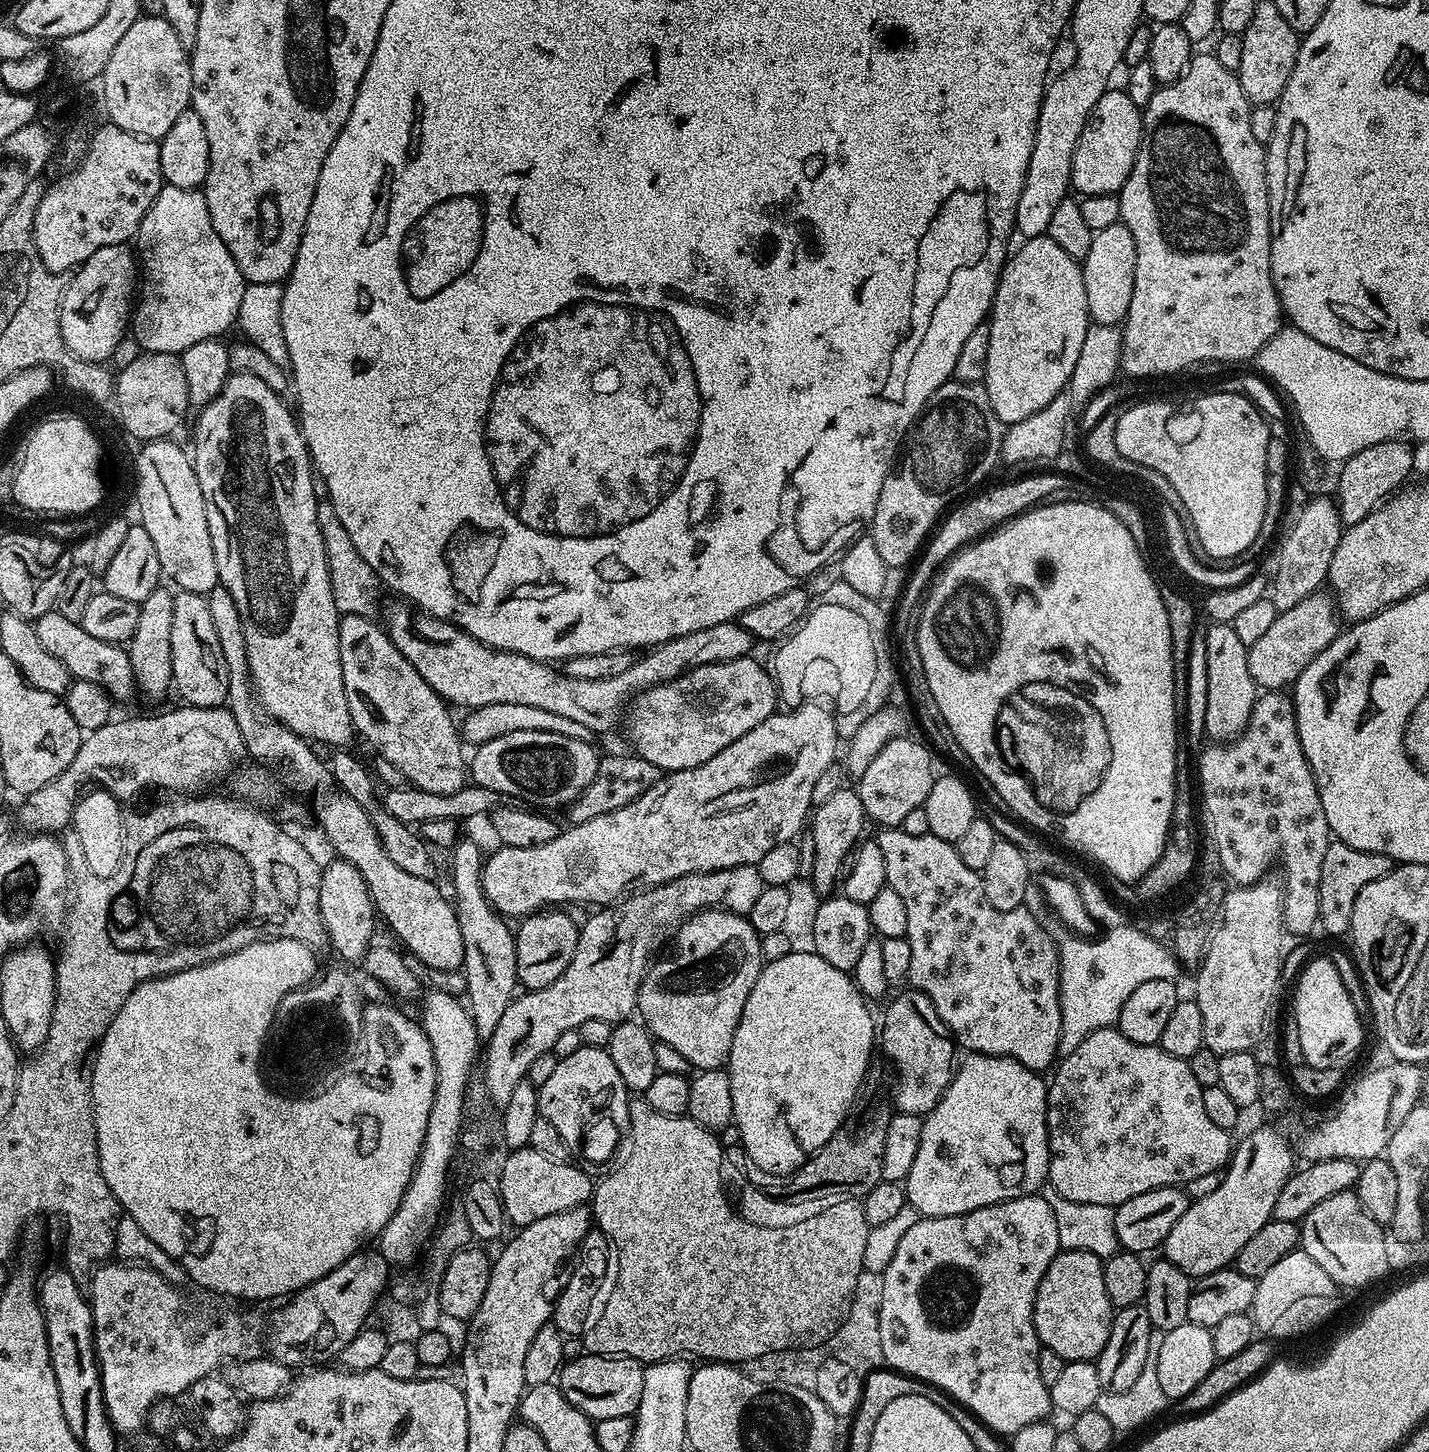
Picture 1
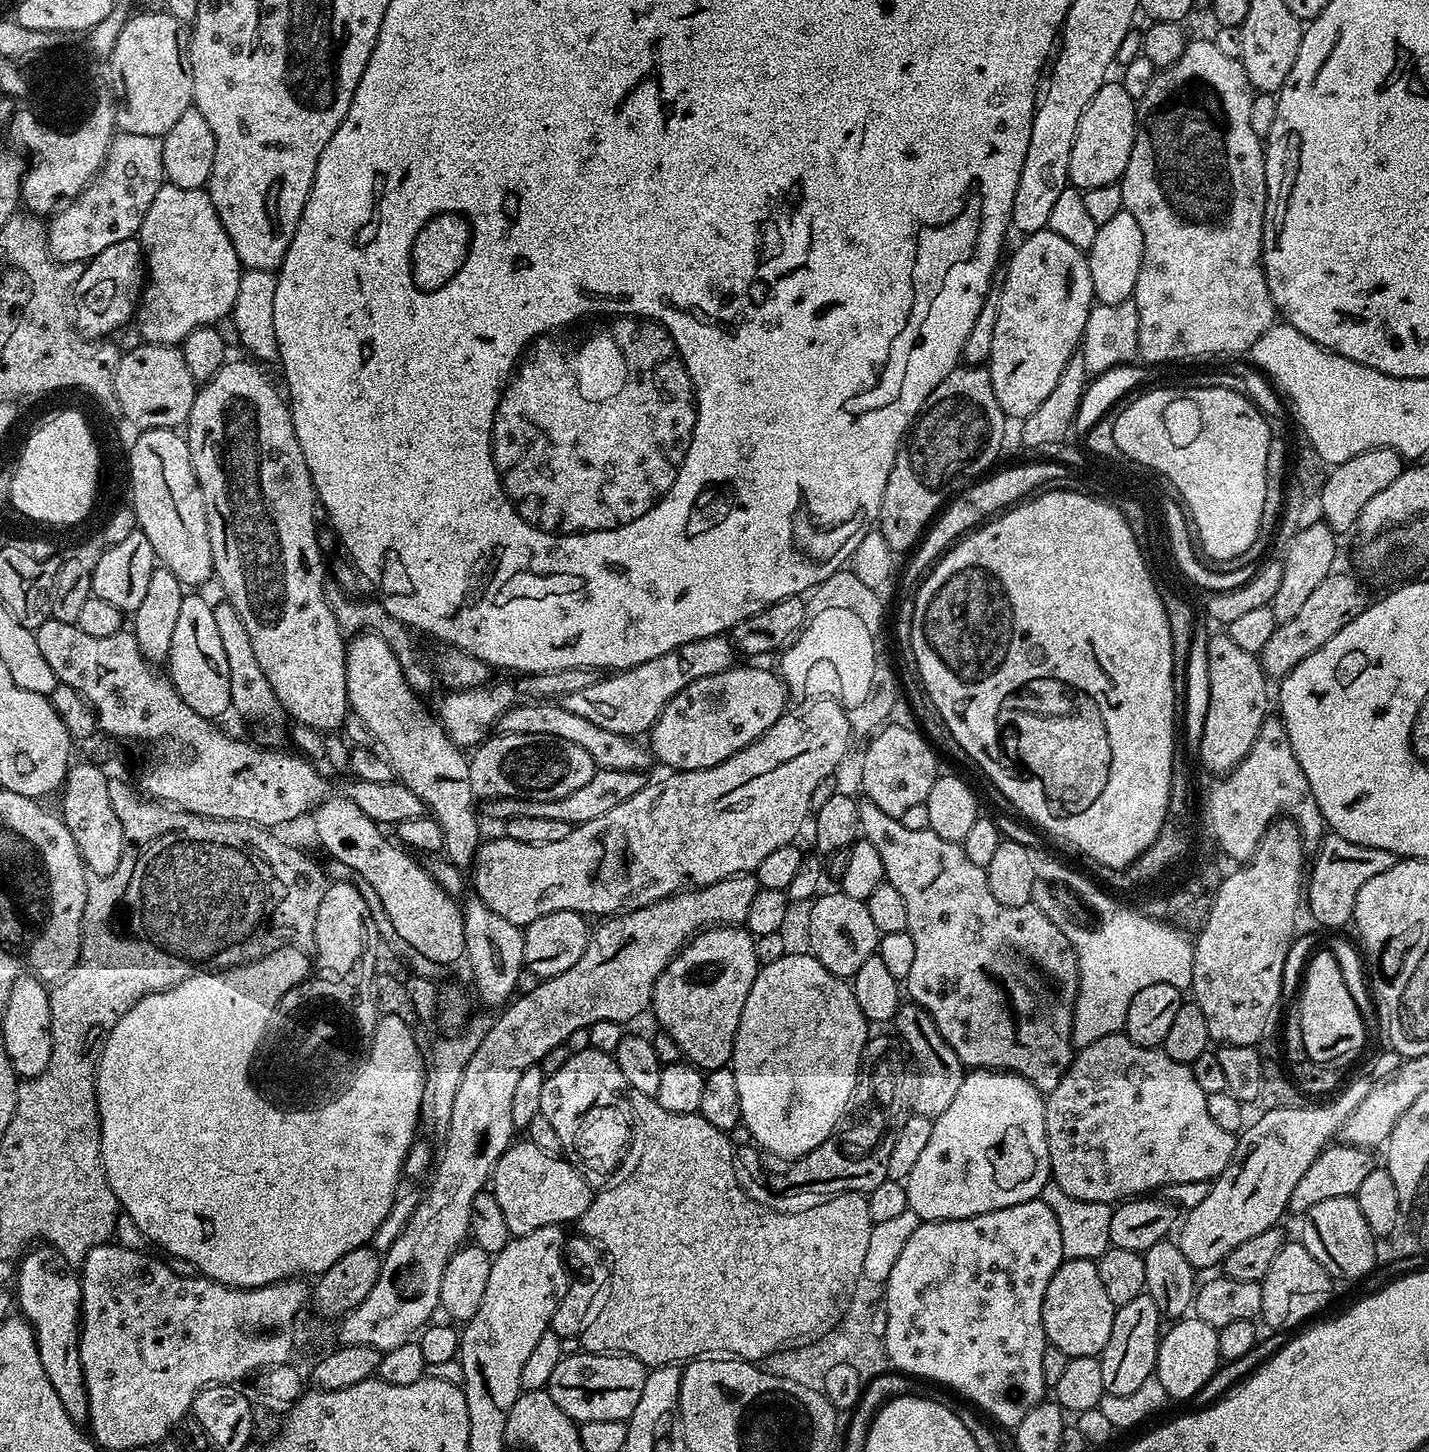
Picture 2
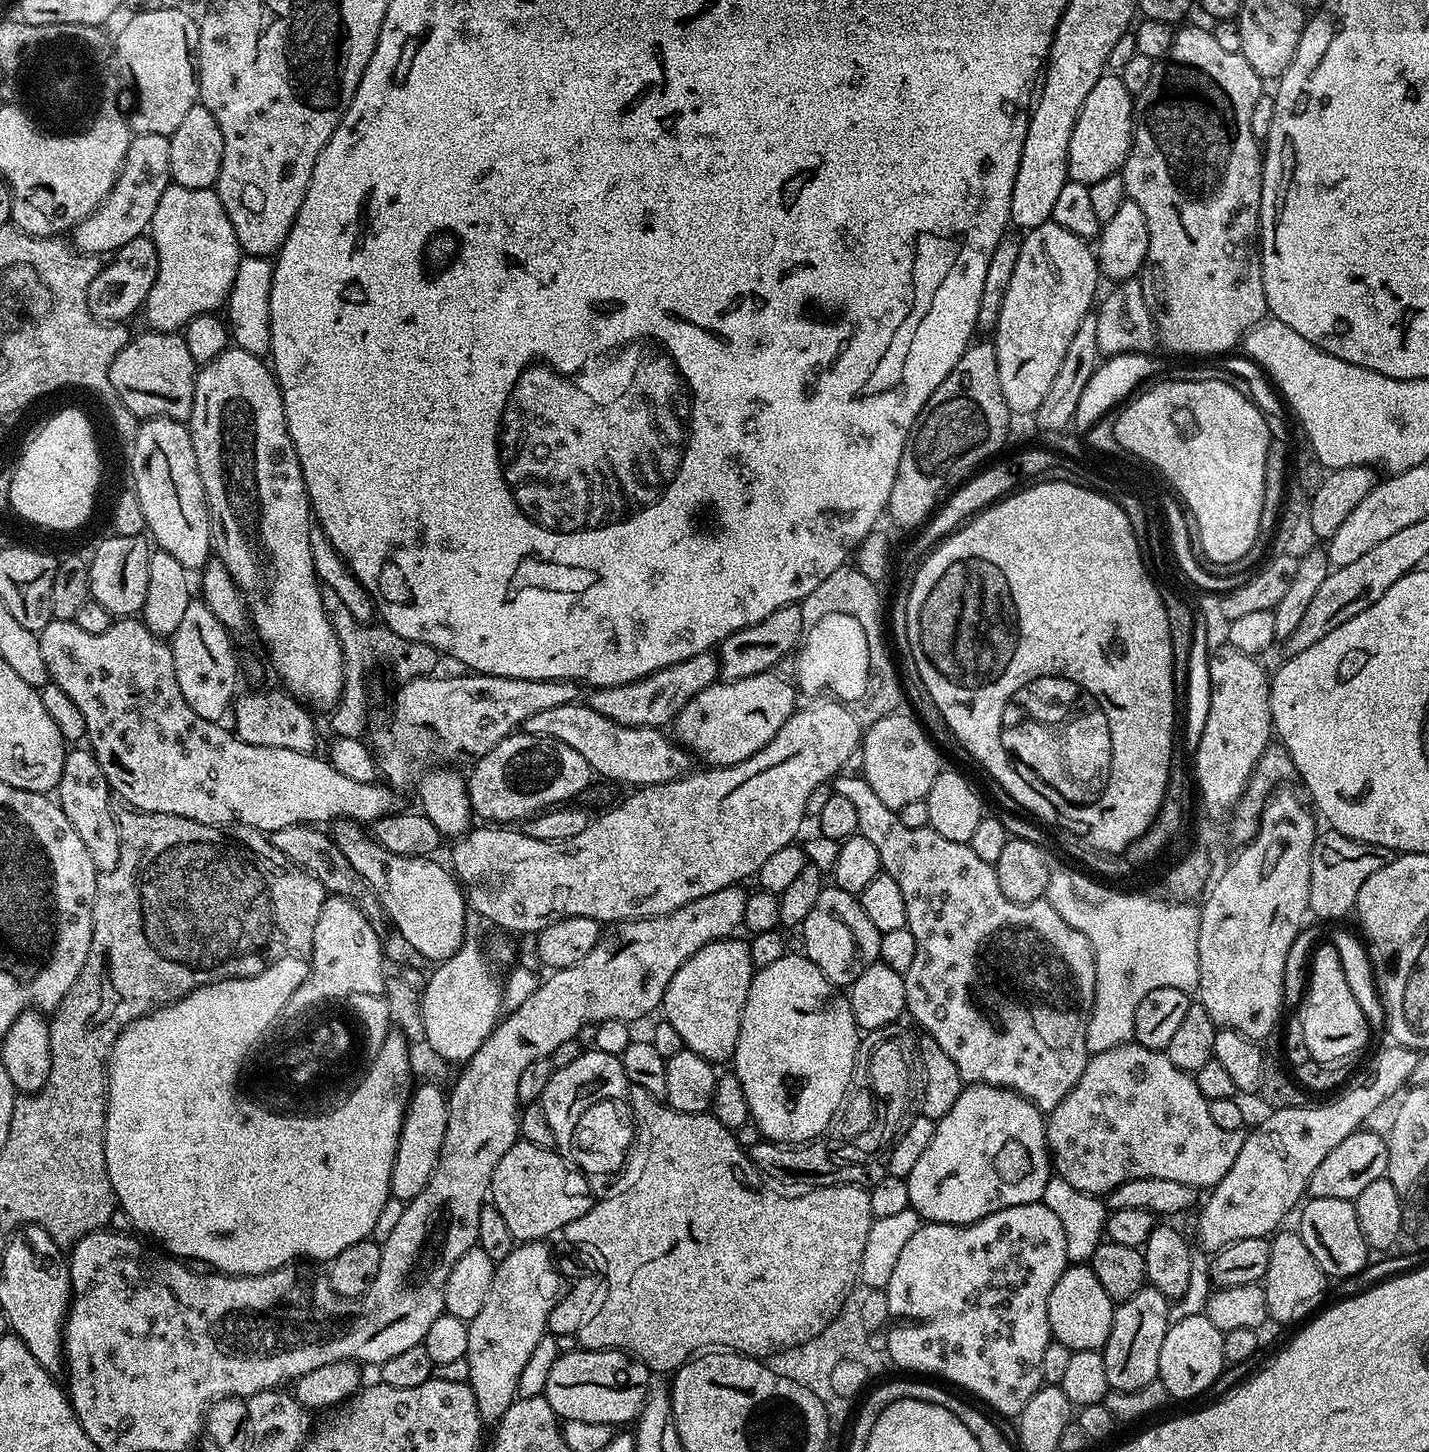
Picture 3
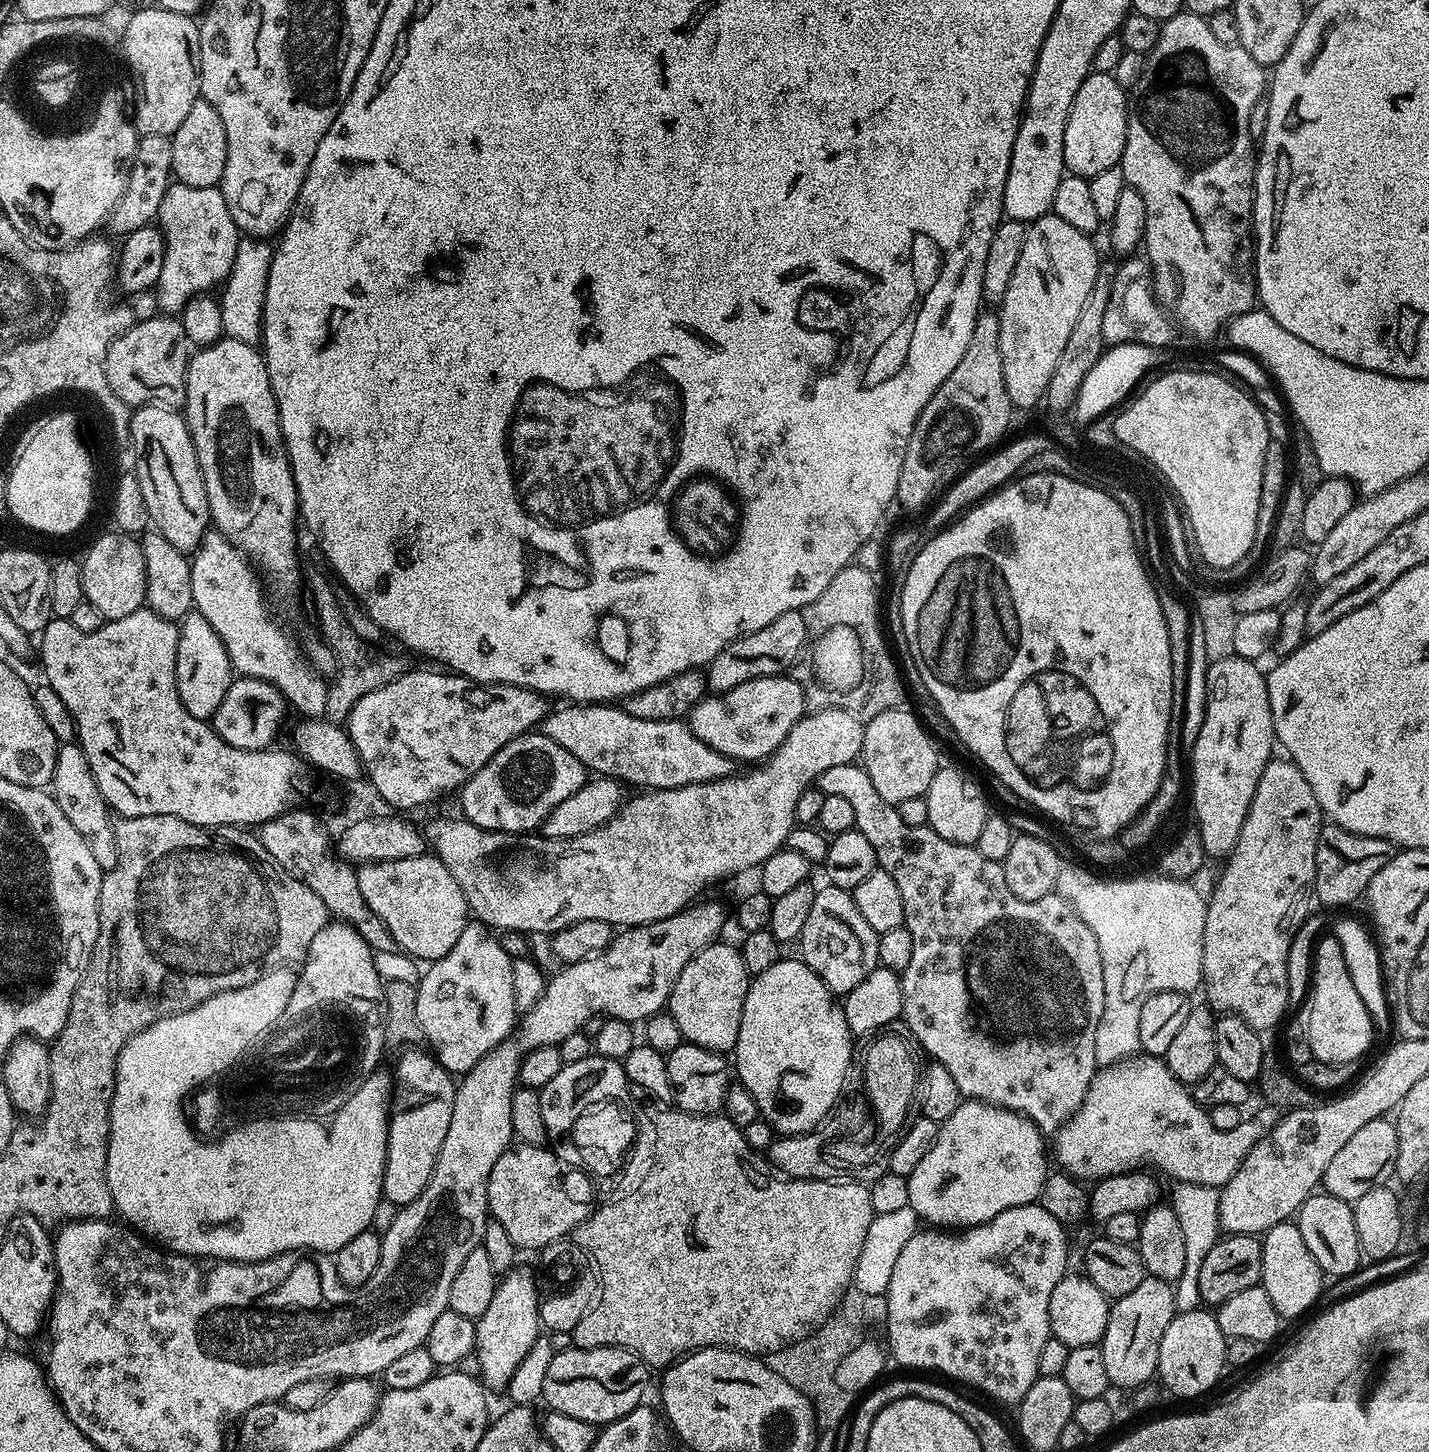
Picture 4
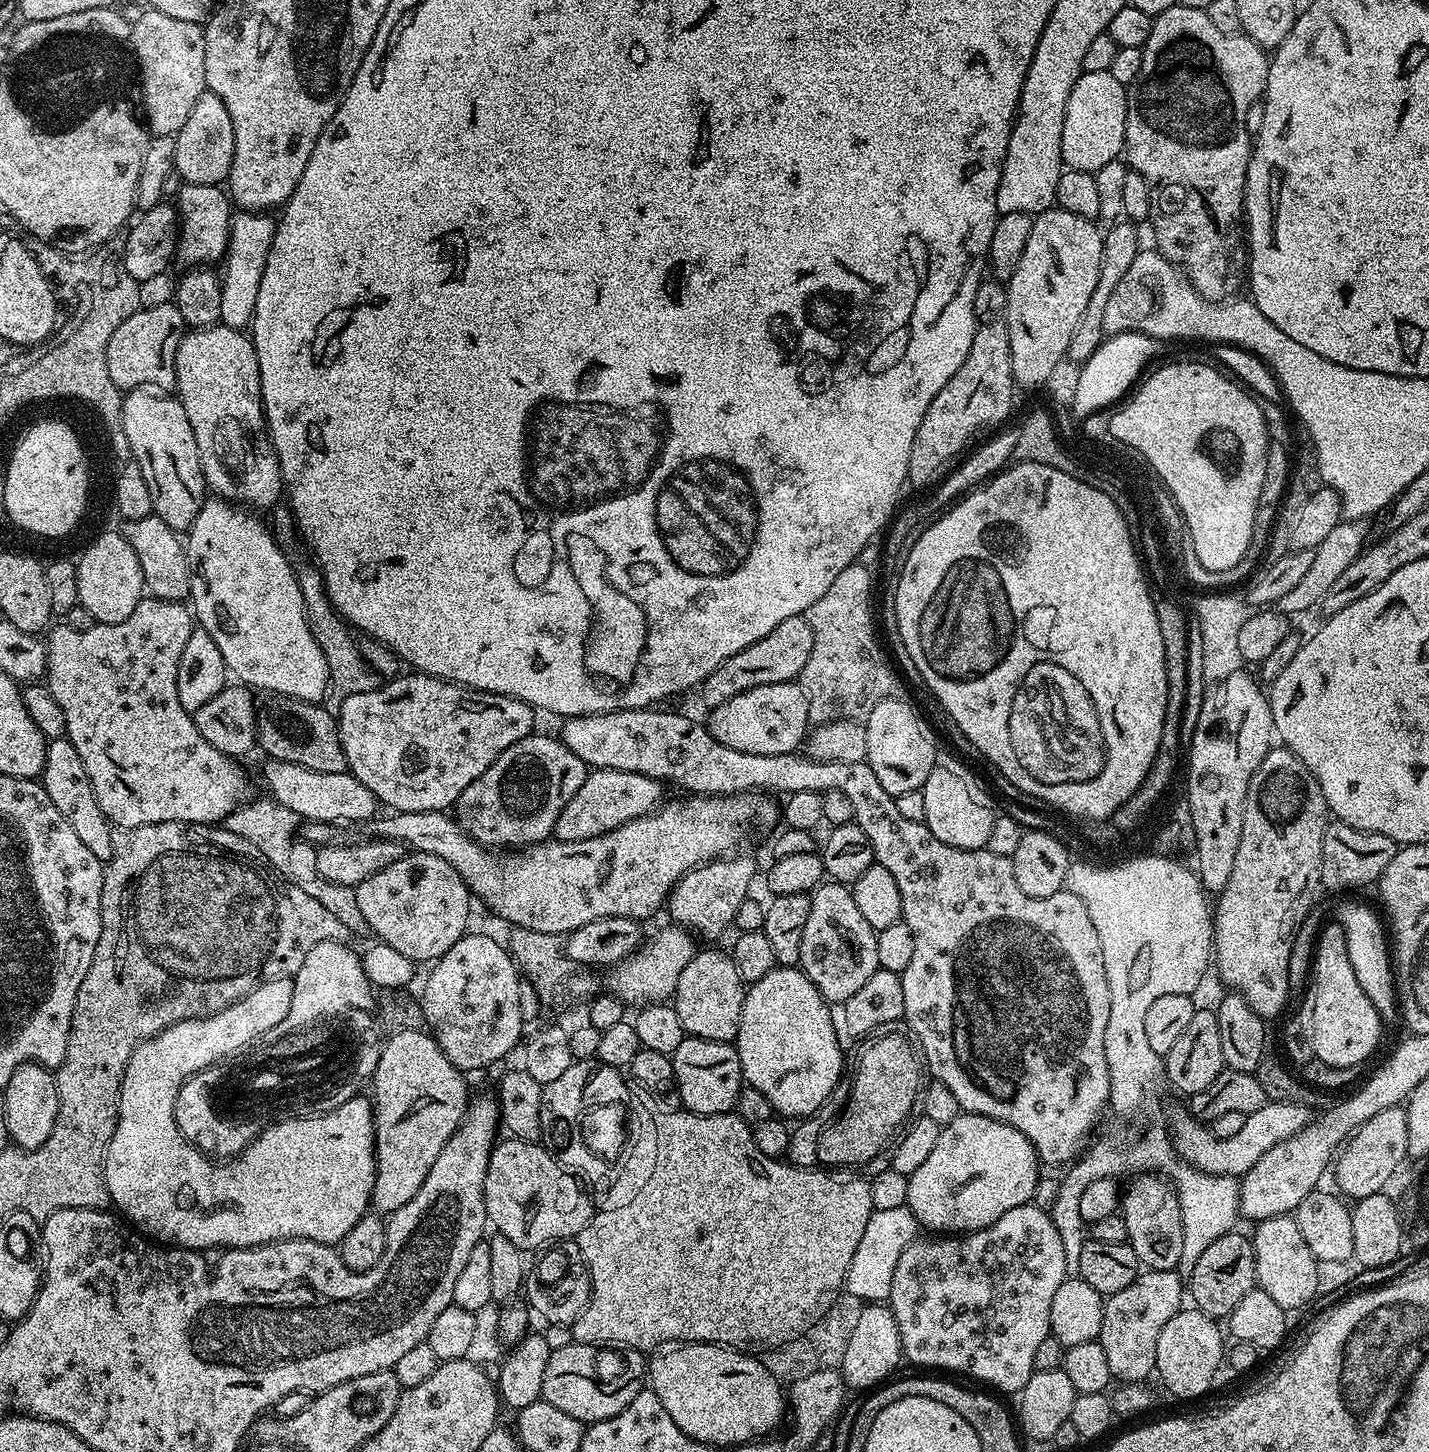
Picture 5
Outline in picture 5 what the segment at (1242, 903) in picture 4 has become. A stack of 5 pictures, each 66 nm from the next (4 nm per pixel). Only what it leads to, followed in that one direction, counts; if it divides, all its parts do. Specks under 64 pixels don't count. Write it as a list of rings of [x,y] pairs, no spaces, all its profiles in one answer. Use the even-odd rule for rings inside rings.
[[[1274,746],[1262,758],[1262,766],[1254,770],[1254,778],[1250,778],[1250,786],[1246,790],[1246,802],[1242,810],[1242,838],[1238,842],[1238,854],[1234,854],[1234,870],[1230,870],[1230,882],[1218,893],[1217,902],[1214,904],[1214,972],[1220,975],[1224,984],[1229,984],[1233,993],[1243,996],[1246,1003],[1262,1017],[1276,1016],[1284,1008],[1288,1000],[1288,971],[1292,968],[1292,943],[1296,940],[1296,931],[1304,924],[1312,903],[1316,900],[1316,891],[1321,891],[1320,871],[1322,870],[1322,838],[1326,834],[1330,823],[1328,803],[1322,794],[1322,786],[1310,774],[1310,770],[1288,748]]]

